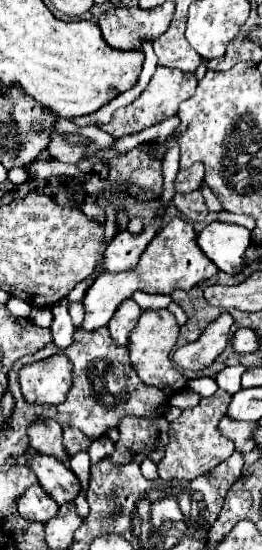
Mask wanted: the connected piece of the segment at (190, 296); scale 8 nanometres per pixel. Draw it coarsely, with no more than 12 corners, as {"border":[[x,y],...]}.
{"border":[[205,283],[171,299],[187,313],[179,347],[195,341],[223,313],[205,301]]}

